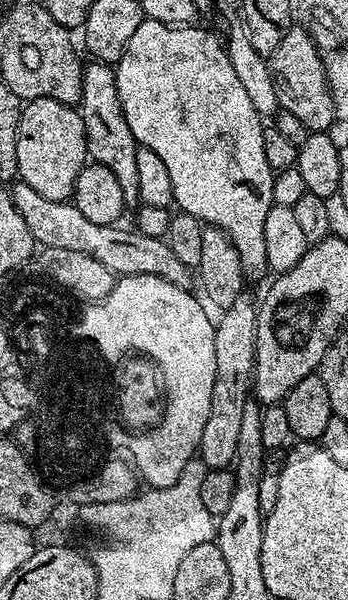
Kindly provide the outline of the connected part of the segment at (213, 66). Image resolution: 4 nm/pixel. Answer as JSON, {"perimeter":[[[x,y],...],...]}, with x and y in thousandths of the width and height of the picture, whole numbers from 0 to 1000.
{"perimeter":[[[414,28],[371,75],[359,75],[359,88],[328,107],[336,162],[348,162],[348,182],[391,240],[440,248],[471,270],[486,302],[497,302],[500,343],[652,390],[681,415],[681,428],[693,428],[701,467],[721,468],[773,452],[761,428],[761,360],[790,337],[790,287],[773,268],[761,268],[761,198],[727,182],[727,168],[704,157],[632,60],[626,65],[612,53],[572,43],[489,45]]]}

